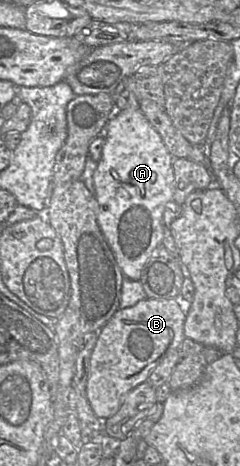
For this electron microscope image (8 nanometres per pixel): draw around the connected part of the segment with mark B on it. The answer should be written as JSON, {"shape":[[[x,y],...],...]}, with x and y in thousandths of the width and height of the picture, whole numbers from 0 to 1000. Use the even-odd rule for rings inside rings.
{"shape":[[[750,633],[733,639],[663,644],[608,639],[533,661],[496,661],[413,710],[375,766],[371,803],[358,824],[358,852],[392,888],[413,899],[467,895],[496,880],[538,839],[617,815],[633,794],[700,755],[742,751],[771,727],[767,693],[775,652]]]}

